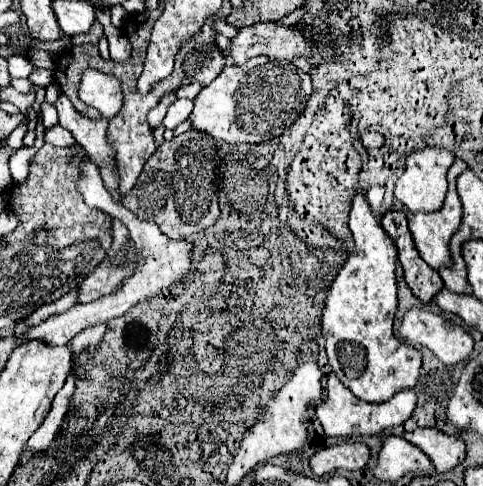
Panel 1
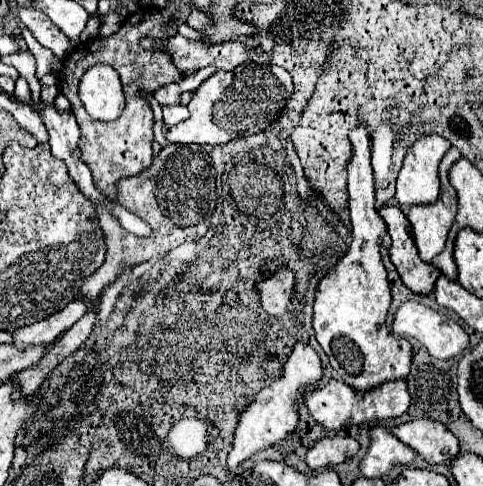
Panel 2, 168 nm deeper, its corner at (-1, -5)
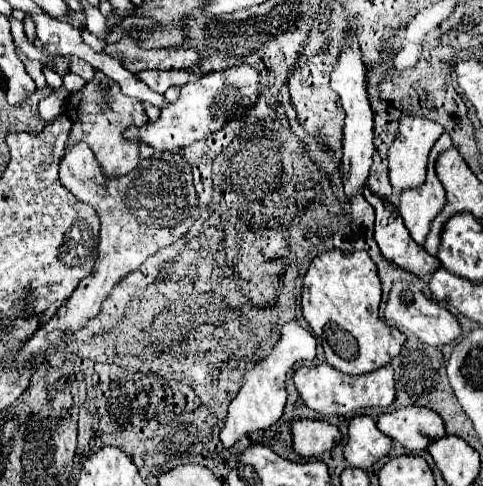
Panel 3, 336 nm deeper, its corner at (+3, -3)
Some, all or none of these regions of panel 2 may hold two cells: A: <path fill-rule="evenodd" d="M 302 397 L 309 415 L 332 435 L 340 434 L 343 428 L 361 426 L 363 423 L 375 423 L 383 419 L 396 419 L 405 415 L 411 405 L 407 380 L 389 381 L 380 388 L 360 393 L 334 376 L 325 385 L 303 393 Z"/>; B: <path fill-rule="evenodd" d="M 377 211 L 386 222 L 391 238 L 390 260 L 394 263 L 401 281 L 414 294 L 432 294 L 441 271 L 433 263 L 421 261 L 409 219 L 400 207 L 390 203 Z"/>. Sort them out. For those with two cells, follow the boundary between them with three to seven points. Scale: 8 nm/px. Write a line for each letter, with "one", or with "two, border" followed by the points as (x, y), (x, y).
A: one
B: one

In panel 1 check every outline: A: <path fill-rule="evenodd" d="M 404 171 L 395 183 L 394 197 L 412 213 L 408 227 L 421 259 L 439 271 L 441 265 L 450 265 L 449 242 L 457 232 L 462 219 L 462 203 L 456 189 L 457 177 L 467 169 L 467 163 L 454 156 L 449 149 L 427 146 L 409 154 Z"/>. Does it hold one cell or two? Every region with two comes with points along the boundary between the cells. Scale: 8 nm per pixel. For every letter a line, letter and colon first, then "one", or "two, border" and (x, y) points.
A: two, border (455, 156), (445, 173), (447, 189), (440, 207), (432, 211), (424, 210), (412, 213)

